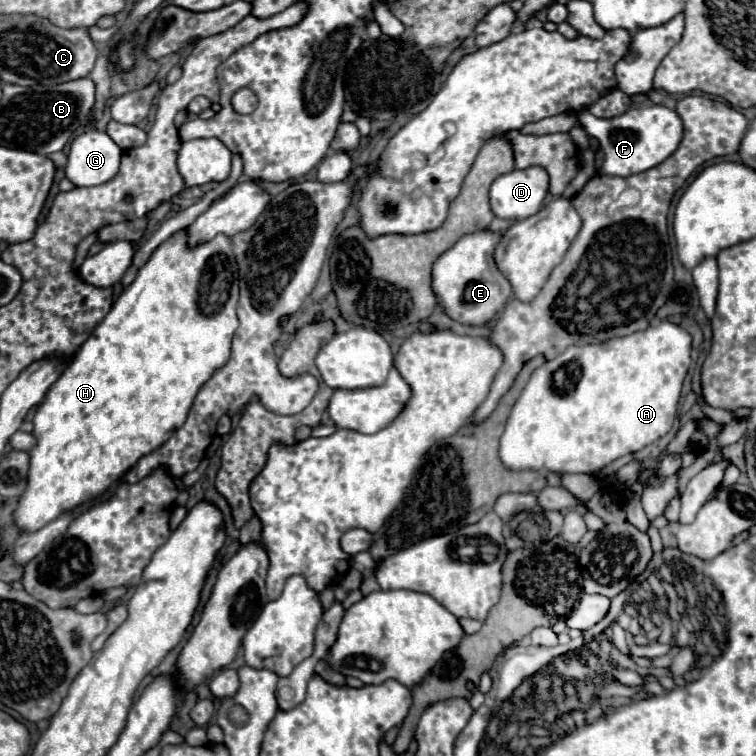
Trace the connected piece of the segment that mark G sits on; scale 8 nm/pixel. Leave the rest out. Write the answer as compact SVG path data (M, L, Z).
M91 129L71 143L65 175L77 187L107 183L119 171L117 155L121 161L123 149L107 133Z

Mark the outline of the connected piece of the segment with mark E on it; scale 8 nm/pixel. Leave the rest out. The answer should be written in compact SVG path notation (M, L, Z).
M475 231L463 235L449 251L445 251L433 265L433 291L439 297L439 303L445 307L445 313L467 325L481 325L489 321L511 297L511 283L497 269L493 261L495 247L501 241L501 233L493 231Z

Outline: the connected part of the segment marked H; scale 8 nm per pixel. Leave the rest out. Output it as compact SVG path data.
M179 231L179 233L175 233L171 239L167 239L165 243L161 243L155 249L155 253L147 261L147 265L139 269L137 279L113 303L113 307L107 313L107 317L97 325L97 329L93 329L93 333L87 337L87 341L75 353L71 365L51 385L51 389L47 391L47 395L43 397L43 401L37 405L37 411L35 411L35 417L33 417L33 435L37 439L37 445L29 451L31 463L29 463L29 475L27 475L25 493L19 497L17 509L13 511L13 521L17 521L17 527L21 531L33 533L33 531L45 527L47 523L55 521L59 515L69 513L75 507L85 505L85 503L93 501L97 495L105 493L143 455L147 455L153 449L161 447L185 423L187 413L189 413L189 409L193 405L193 399L195 399L199 387L215 373L215 369L219 369L221 365L227 363L227 359L231 355L231 339L233 339L235 329L239 327L237 313L235 313L237 299L239 299L239 279L237 279L237 261L235 261L233 251L231 251L231 239L225 237L225 235L217 235L217 239L213 239L209 243L203 243L203 245L197 245L195 249L189 249L185 245L185 239L187 239L187 231Z

